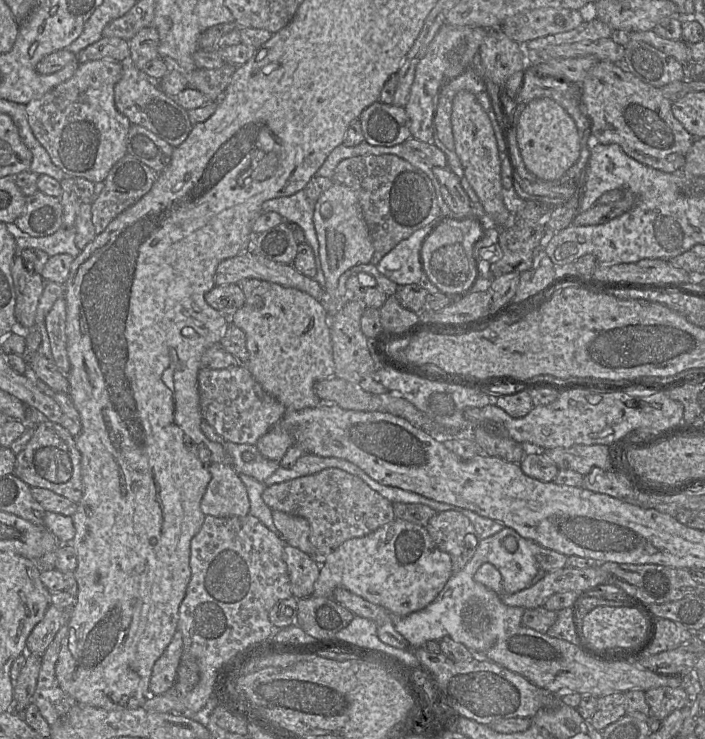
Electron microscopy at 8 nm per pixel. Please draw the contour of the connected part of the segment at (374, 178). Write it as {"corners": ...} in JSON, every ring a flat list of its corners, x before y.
{"corners":[[395,155,345,159,338,164,331,179,333,183,349,187,358,196,374,247,370,264,375,266,400,241,428,224,433,225,442,215,430,178]]}

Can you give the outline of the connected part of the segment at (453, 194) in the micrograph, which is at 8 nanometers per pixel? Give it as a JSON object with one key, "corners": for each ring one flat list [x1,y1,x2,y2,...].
{"corners":[[431,167,440,185,442,197,456,218,471,216,471,202,462,189,459,179,449,168]]}

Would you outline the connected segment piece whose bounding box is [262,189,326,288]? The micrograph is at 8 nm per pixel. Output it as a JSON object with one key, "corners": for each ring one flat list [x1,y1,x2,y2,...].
{"corners":[[303,189,291,196,265,201,262,204,262,212,277,212,287,223,296,223,302,228,306,243,311,246,314,253,317,269,314,279,324,288,326,280,320,260,319,241,313,222,315,203,316,201,311,200]]}

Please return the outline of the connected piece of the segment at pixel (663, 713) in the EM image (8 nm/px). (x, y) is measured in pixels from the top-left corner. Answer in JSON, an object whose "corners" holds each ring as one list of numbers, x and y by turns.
{"corners":[[684,687,652,688,646,691,645,696,652,720,660,721,689,703,689,696]]}

